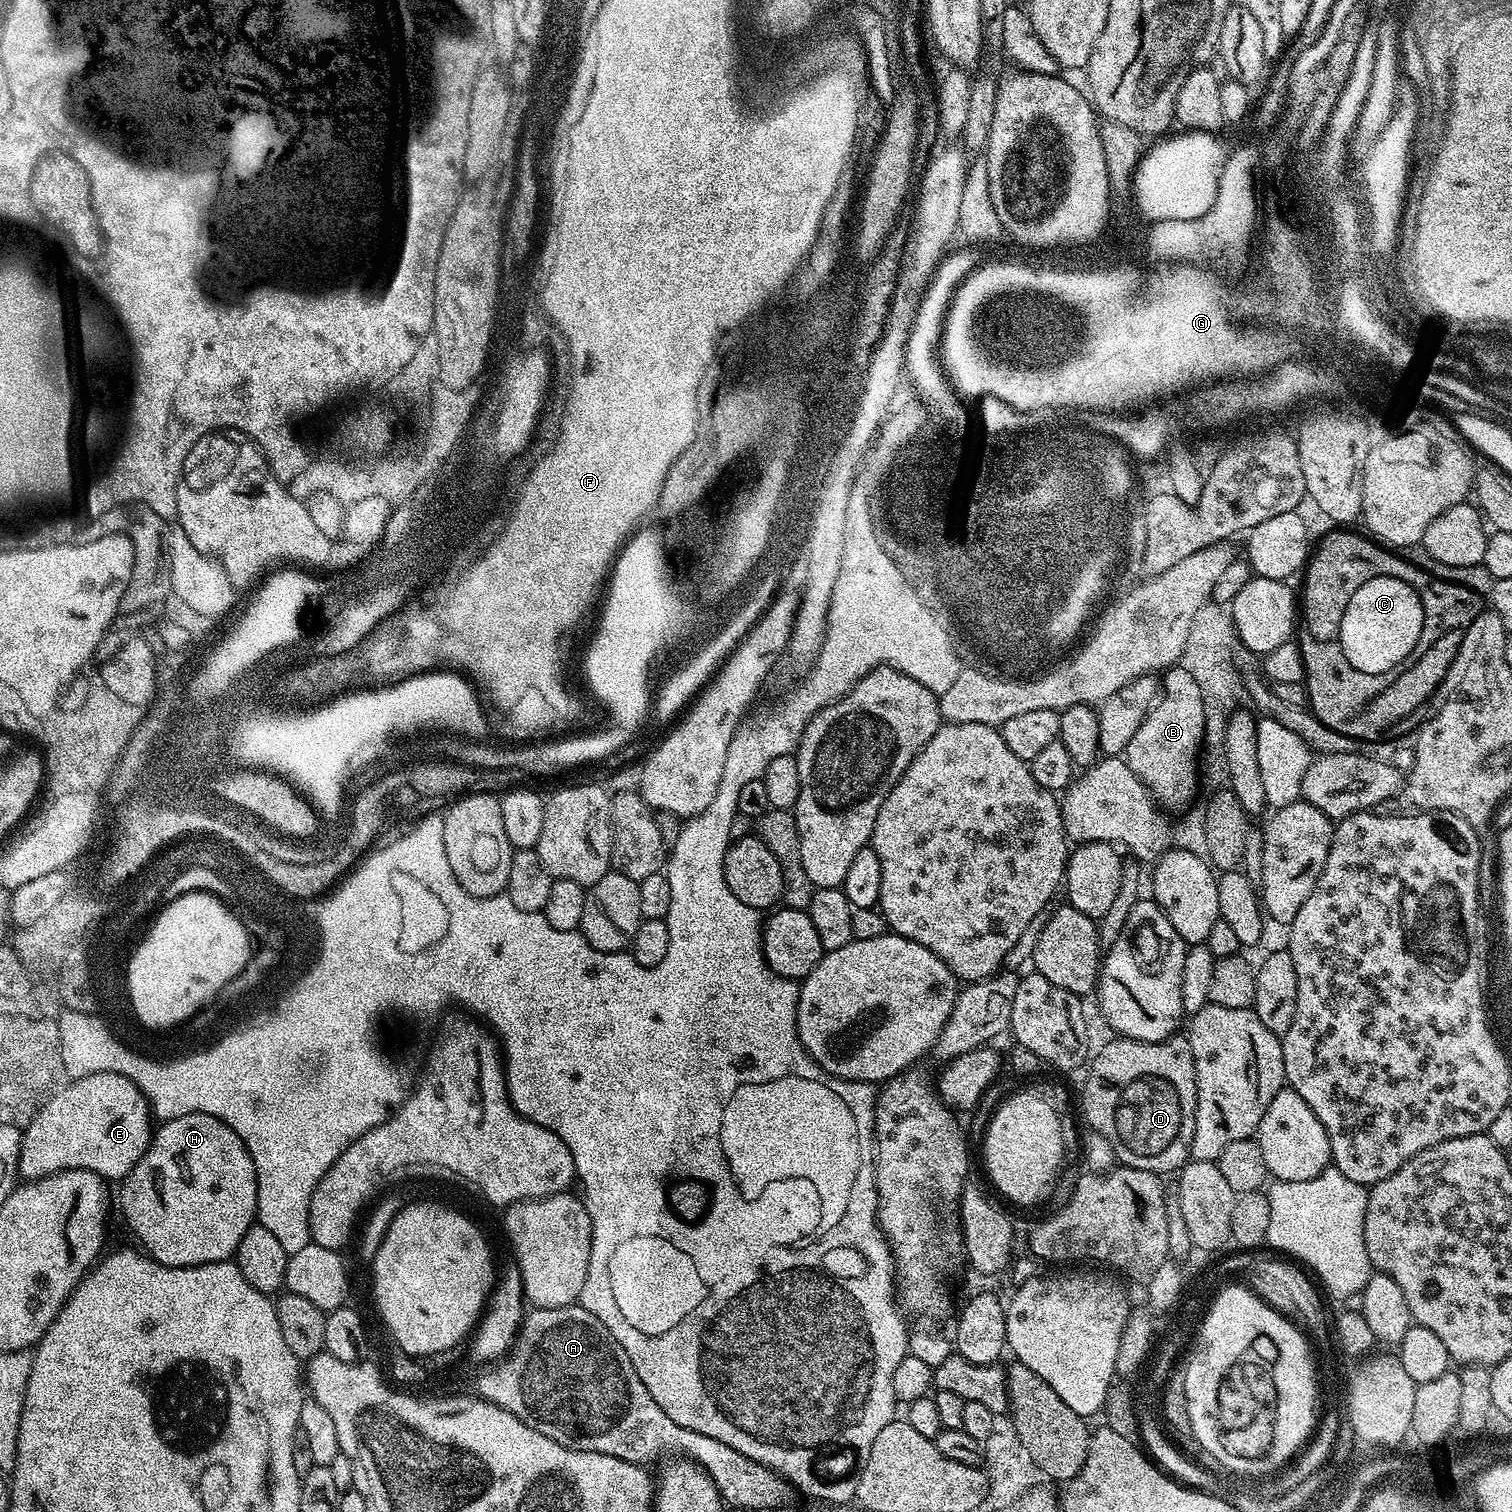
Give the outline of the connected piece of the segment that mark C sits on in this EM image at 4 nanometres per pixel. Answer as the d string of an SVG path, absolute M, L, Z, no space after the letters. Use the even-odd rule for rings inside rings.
M1370 578L1358 590L1354 590L1354 598L1350 598L1350 606L1346 606L1346 614L1342 614L1340 636L1342 650L1346 658L1351 658L1352 664L1366 674L1378 674L1383 668L1389 668L1394 662L1400 662L1406 654L1414 650L1418 642L1418 634L1422 631L1423 608L1419 596L1406 582L1398 578Z

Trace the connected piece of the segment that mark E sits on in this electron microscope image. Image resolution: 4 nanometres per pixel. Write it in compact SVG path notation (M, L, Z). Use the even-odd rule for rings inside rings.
M99 1072L69 1079L55 1091L41 1103L31 1122L23 1125L20 1176L25 1181L37 1180L77 1168L90 1170L105 1182L123 1181L152 1141L154 1117L142 1090L122 1074Z

